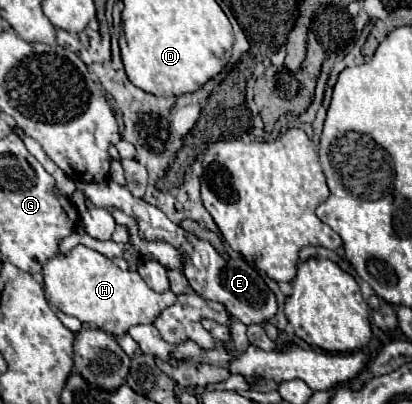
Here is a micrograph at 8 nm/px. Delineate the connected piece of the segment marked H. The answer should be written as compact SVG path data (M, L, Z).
M82 244L46 262L42 274L44 290L52 306L114 336L124 336L128 328L136 324L152 324L154 318L174 302L170 290L154 292L136 270L120 270L110 258Z

